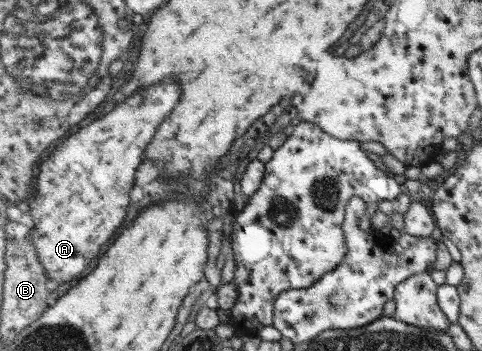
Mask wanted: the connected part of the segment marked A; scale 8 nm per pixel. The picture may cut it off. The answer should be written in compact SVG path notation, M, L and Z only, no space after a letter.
M180 84L153 86L154 88L137 90L132 96L121 100L112 111L77 130L42 161L37 191L33 199L29 200L30 214L35 223L31 237L34 239L40 262L53 285L80 278L78 276L92 264L96 254L100 254L102 246L110 242L108 238L112 238L122 226L122 220L126 218L128 206L131 204L130 190L136 184L138 167L144 162L143 156L152 144L158 126L165 122L166 116L170 116L182 94Z

